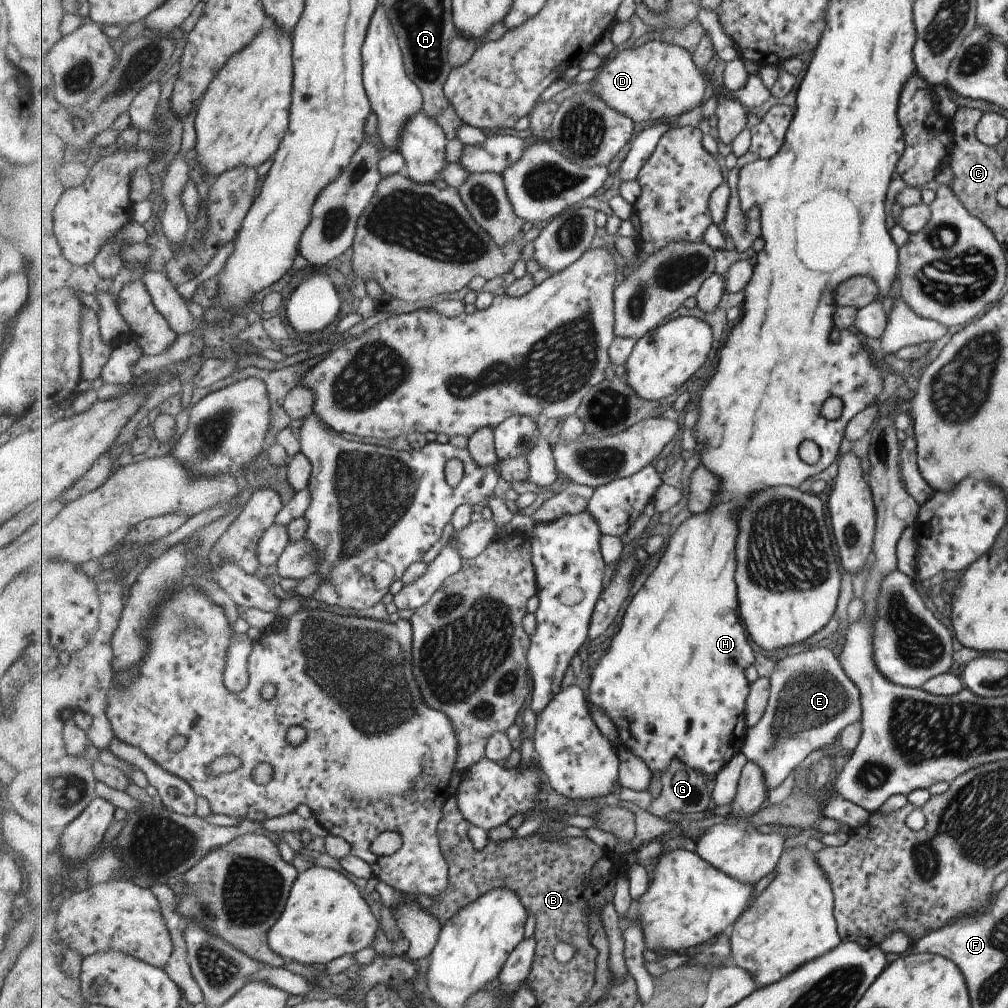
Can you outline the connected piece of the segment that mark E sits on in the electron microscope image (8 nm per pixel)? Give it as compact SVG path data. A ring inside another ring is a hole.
M815 648L786 656L777 662L770 679L767 710L755 726L748 726L742 746L750 762L762 768L769 789L781 786L805 754L833 744L847 725L861 722L859 691L829 649Z

